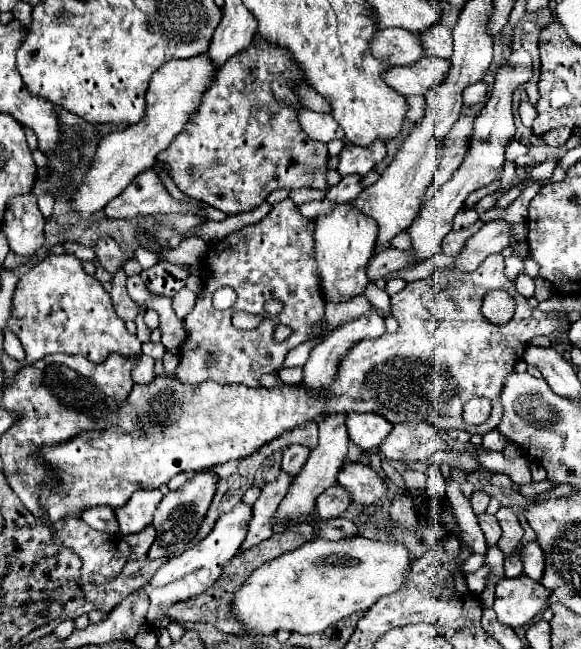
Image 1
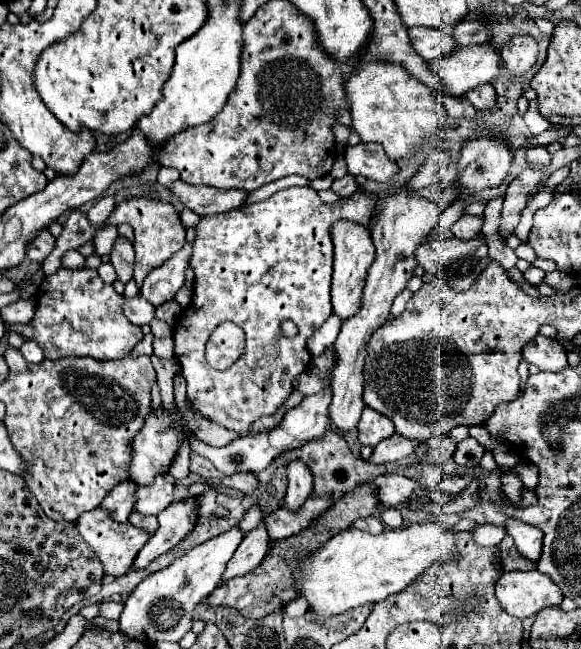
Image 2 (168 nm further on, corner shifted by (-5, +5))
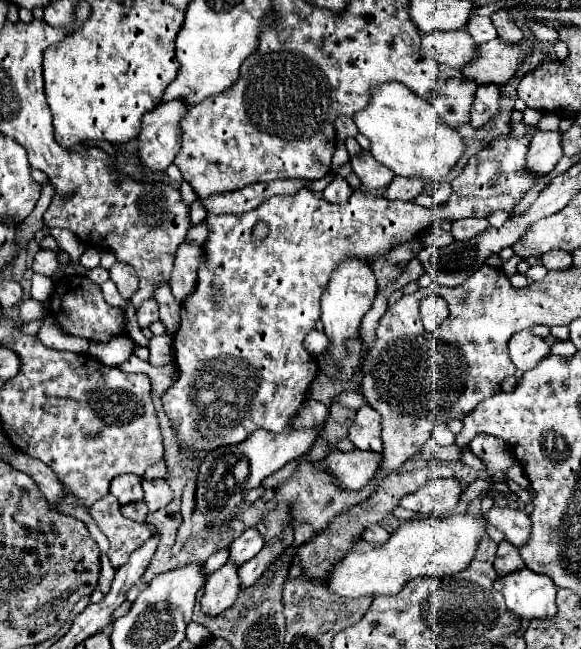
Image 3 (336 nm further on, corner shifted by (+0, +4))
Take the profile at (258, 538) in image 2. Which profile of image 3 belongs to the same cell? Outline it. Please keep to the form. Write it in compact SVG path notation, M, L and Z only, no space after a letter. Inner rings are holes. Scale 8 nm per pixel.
M224 564L212 576L208 576L204 584L204 596L200 600L200 608L206 616L214 618L230 608L238 598L238 568L232 564Z

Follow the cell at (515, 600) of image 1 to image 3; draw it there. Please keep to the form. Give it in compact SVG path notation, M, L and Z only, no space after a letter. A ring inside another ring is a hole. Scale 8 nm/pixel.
M522 568L498 578L494 588L504 596L508 610L520 618L548 618L558 612L556 586L544 574Z

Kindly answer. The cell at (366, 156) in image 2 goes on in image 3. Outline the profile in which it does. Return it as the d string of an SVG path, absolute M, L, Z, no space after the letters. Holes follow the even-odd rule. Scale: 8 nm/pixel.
M366 150L362 154L350 158L350 164L354 168L354 174L360 178L362 186L366 190L386 188L394 178L394 172L390 172L390 168L378 164L378 160L374 160L374 156Z

